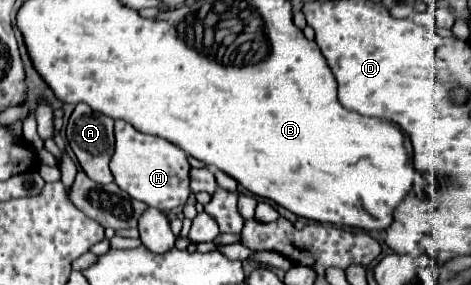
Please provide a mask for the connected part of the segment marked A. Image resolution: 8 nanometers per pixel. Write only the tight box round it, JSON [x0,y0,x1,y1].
[67,103,115,183]

